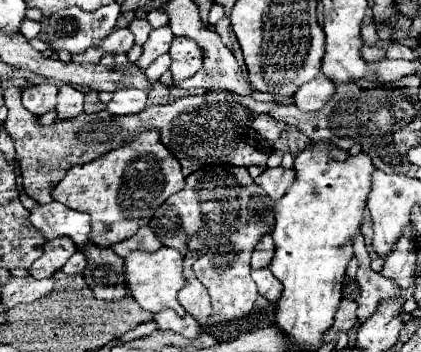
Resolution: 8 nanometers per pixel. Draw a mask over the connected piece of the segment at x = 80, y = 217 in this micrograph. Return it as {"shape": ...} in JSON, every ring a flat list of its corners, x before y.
{"shape":[[52,201,48,205,36,205,30,209,30,223,46,237,70,237,78,247,88,243,90,217,86,213,70,211,62,203]]}

